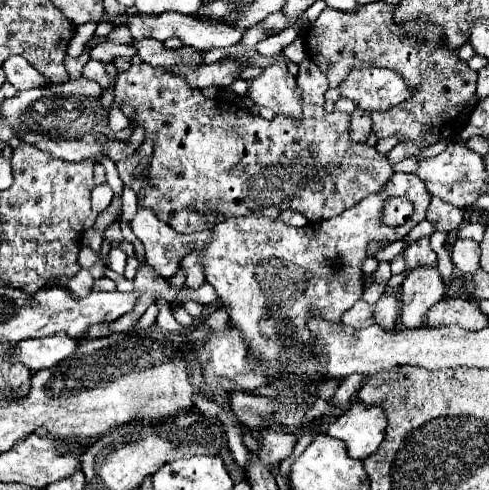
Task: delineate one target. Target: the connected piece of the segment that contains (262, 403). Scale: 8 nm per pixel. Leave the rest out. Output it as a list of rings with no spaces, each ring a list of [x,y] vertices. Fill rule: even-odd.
[[[243,391],[229,393],[229,405],[235,417],[241,421],[241,425],[249,429],[261,427],[267,421],[267,417],[273,415],[273,411],[281,409],[281,405],[273,403],[269,397],[257,397]]]

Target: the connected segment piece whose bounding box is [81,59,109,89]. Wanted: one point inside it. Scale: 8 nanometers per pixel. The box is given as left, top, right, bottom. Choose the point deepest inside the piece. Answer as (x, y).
(94, 70)

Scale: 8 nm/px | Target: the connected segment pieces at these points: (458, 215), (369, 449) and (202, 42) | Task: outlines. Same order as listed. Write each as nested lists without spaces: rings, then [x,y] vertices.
[[[433,197],[427,209],[427,221],[433,223],[435,231],[451,233],[463,223],[463,211],[449,205],[447,201],[441,201],[439,197]]]
[[[357,399],[347,413],[343,413],[329,425],[327,433],[341,439],[347,445],[351,457],[365,459],[381,445],[385,437],[385,427],[385,411],[379,405],[367,407]]]
[[[125,13],[121,17],[129,17],[129,29],[131,29],[131,35],[133,39],[143,39],[143,37],[153,37],[157,41],[165,41],[173,35],[177,35],[183,45],[191,45],[195,49],[211,49],[211,47],[229,47],[229,45],[235,45],[241,41],[245,29],[233,29],[233,27],[219,27],[219,25],[205,25],[203,21],[199,19],[193,19],[191,15],[181,15],[181,13],[163,13],[163,15],[157,15],[157,17],[139,17],[139,15],[133,15],[133,13]]]

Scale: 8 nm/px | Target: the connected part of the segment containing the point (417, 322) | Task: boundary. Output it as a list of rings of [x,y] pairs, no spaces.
[[[437,267],[411,269],[401,287],[401,325],[417,329],[425,323],[425,313],[431,305],[441,301],[445,287]]]

